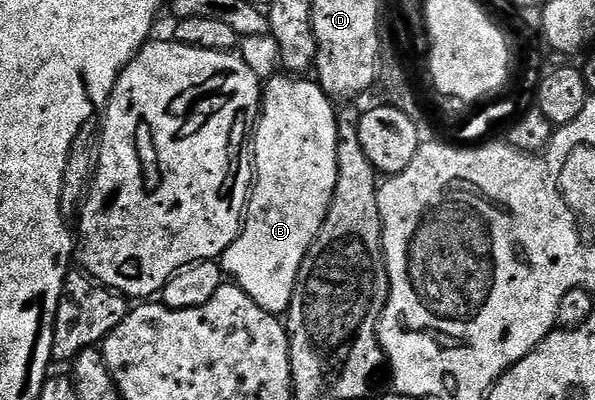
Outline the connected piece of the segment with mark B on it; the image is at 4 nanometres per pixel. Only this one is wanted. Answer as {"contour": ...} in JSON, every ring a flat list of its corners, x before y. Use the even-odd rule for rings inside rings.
{"contour":[[279,74,280,76,276,76,272,81,265,83,262,88,262,103,260,105,260,119,256,121,256,130,254,133,254,183,252,185,252,191,248,197,248,206,246,209,246,215,244,218,244,223,240,230,240,237,237,238,236,241,225,250,224,255,222,257,222,268,225,273,228,272,231,279,241,288,242,291,245,292,247,296,250,298,254,298,254,302,258,302,258,306,262,306,262,310,266,310,267,312,273,314,284,314,289,311,292,307,292,296,296,293,296,279,298,278,298,274,300,273,300,267,302,266,302,262,306,258,306,254,310,250,310,246,316,241,316,235,318,234,318,230,322,230,322,222,326,218,326,214,330,210,330,202,334,198,334,186,338,182,338,112,337,109,332,109,333,101,328,97,328,95,320,89,319,83,315,79,312,80,304,80,308,78,301,78,296,74]]}

